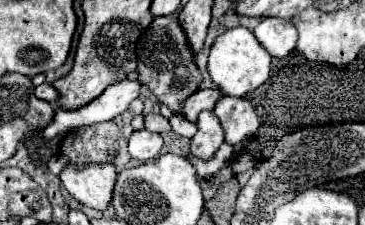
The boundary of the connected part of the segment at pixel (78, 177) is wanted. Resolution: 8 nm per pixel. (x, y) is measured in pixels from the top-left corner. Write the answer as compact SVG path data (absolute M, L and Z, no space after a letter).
M110 163L102 165L66 165L60 173L60 181L66 191L82 205L92 209L106 209L112 199L112 187L116 183L116 169Z

